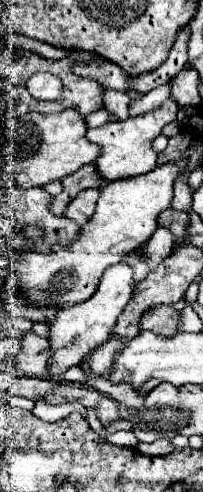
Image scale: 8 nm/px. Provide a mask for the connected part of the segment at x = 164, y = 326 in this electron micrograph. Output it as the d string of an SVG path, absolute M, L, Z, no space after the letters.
M154 305L142 315L142 321L138 323L138 329L140 329L140 333L152 331L152 333L162 335L162 337L172 337L176 333L178 319L180 319L180 313L174 307Z

